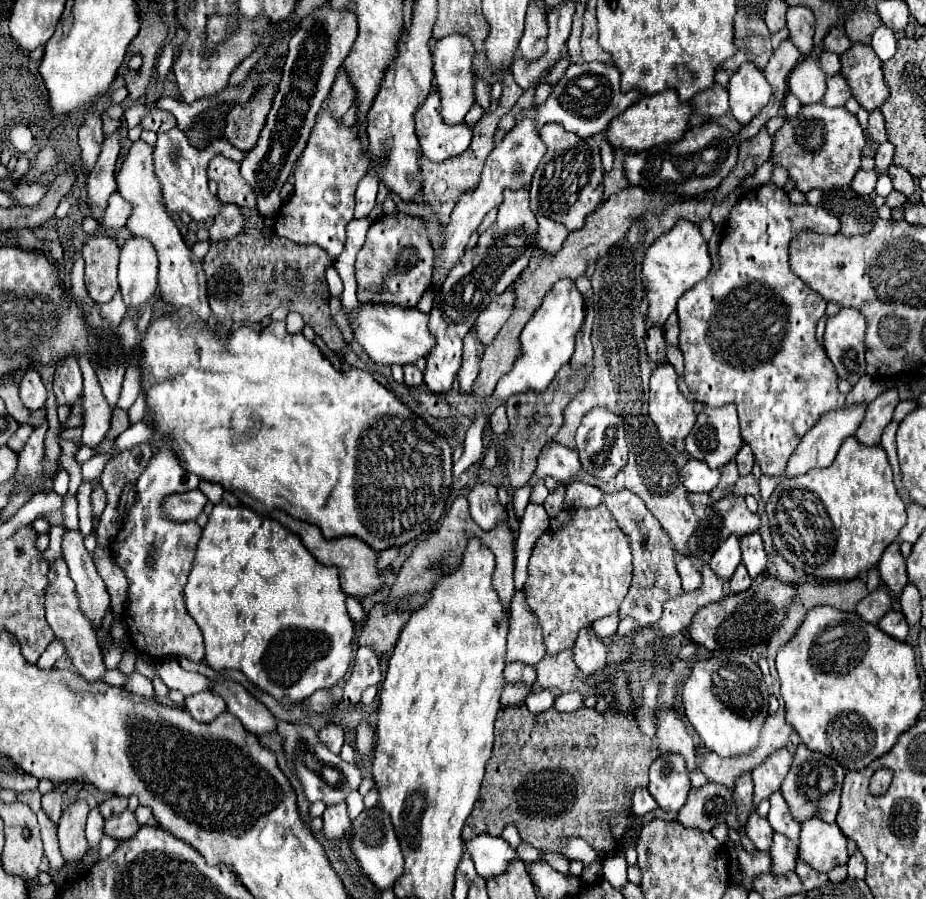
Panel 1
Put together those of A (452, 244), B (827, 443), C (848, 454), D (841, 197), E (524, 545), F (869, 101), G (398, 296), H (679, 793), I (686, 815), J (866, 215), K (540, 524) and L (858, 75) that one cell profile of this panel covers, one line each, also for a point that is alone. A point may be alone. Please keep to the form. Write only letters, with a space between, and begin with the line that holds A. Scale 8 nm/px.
A
B
C
D J
E K
F L
G
H
I

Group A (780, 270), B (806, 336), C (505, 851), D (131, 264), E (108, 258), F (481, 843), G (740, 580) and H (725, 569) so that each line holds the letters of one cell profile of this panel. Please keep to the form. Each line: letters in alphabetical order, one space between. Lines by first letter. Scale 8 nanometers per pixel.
A B
C F
D
E
G
H

